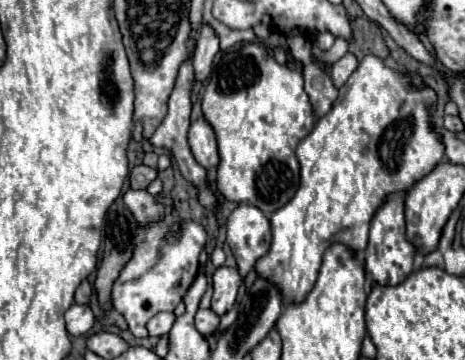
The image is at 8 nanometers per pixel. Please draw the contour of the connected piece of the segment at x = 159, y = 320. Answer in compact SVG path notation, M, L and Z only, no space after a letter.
M160 312L160 314L156 314L156 316L150 318L148 324L146 324L148 334L150 334L150 336L156 336L156 338L158 338L158 336L166 336L166 334L170 332L174 320L176 320L176 316L174 316L172 312Z

